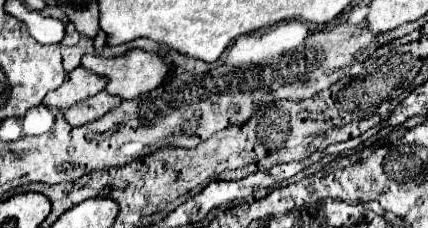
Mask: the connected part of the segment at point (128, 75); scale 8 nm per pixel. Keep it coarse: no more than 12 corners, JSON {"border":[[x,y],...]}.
{"border":[[133,49],[111,59],[83,55],[81,67],[123,99],[159,87],[169,65]]}

